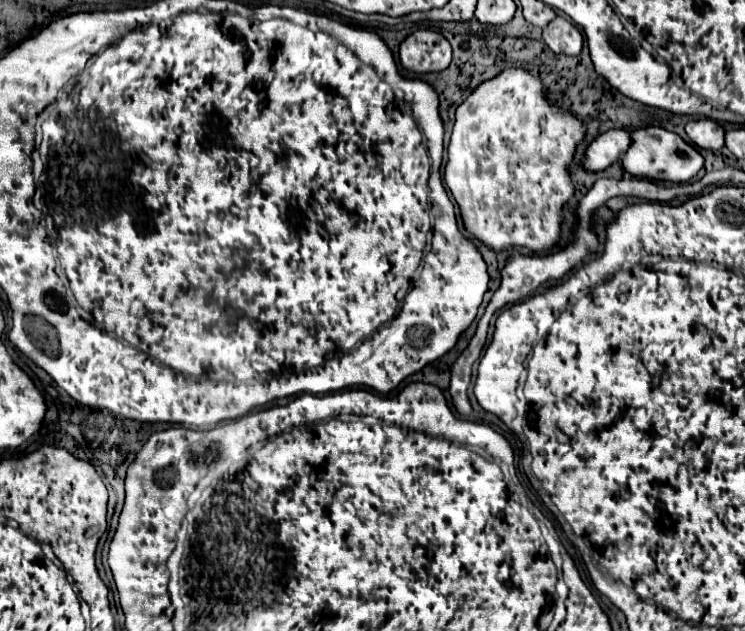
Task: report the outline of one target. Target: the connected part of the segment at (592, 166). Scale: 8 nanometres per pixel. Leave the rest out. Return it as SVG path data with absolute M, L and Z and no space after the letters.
M610 129L596 137L584 159L584 167L590 171L602 171L622 159L632 145L632 131L630 129Z

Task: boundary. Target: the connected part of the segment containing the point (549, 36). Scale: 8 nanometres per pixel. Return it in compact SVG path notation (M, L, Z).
M556 17L552 23L544 27L544 41L554 53L566 55L580 55L584 45L580 29L562 17Z

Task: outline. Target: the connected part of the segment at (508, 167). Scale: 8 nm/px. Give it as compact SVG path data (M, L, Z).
M508 67L496 77L480 83L456 109L448 163L444 167L444 181L460 207L464 229L492 251L514 247L532 253L550 251L562 235L562 209L576 193L568 167L584 139L586 123L574 111L548 99L544 81L528 69Z

